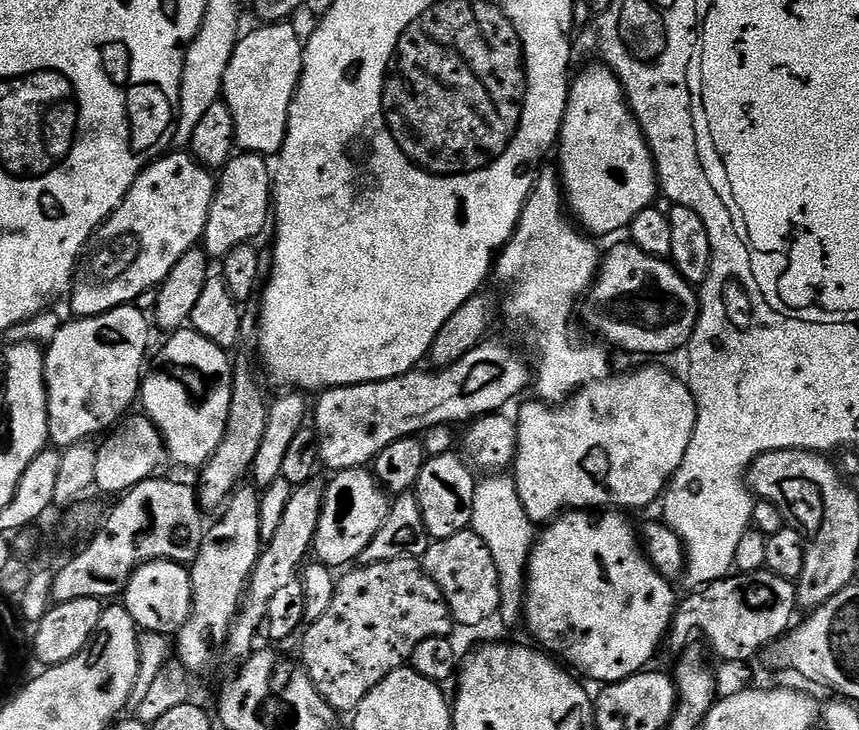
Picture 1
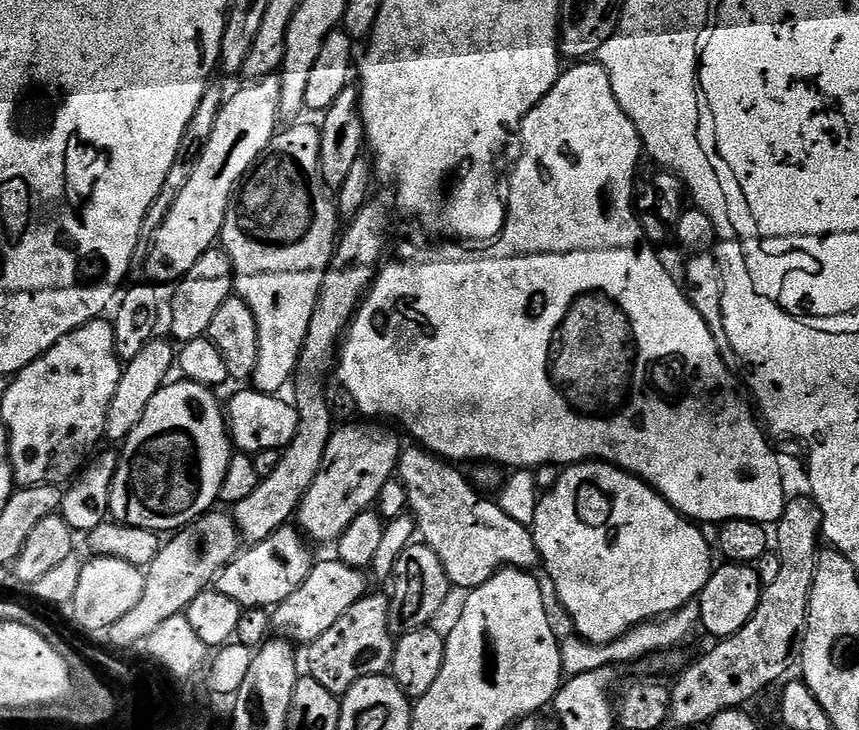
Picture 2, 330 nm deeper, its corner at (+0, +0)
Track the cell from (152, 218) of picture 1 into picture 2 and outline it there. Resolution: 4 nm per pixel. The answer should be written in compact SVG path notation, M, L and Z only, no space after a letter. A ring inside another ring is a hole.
M279 75L267 76L261 80L254 80L243 85L232 97L230 95L223 101L217 122L210 140L200 154L200 159L194 166L193 176L190 178L174 206L170 206L170 214L166 214L166 222L151 237L152 249L148 252L148 276L149 281L159 284L176 284L206 254L220 239L220 231L226 218L228 203L232 200L232 193L240 184L240 179L250 170L250 166L266 150L266 146L276 135L278 125L276 120L281 119L280 99L282 98L282 86Z

